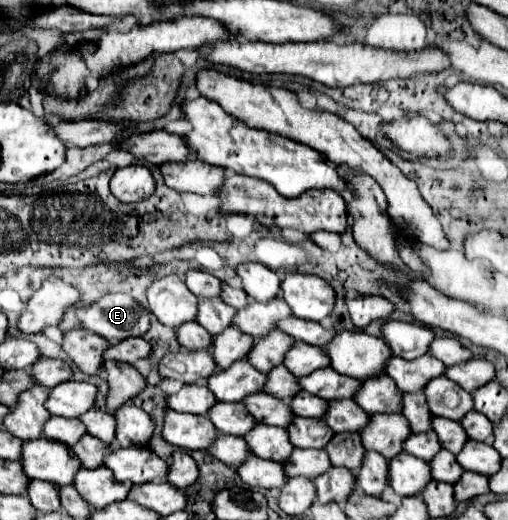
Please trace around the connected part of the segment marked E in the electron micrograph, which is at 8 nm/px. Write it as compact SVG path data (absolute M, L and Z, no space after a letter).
M115 293L105 295L99 303L75 309L81 325L109 343L143 335L149 329L149 311L133 297Z

